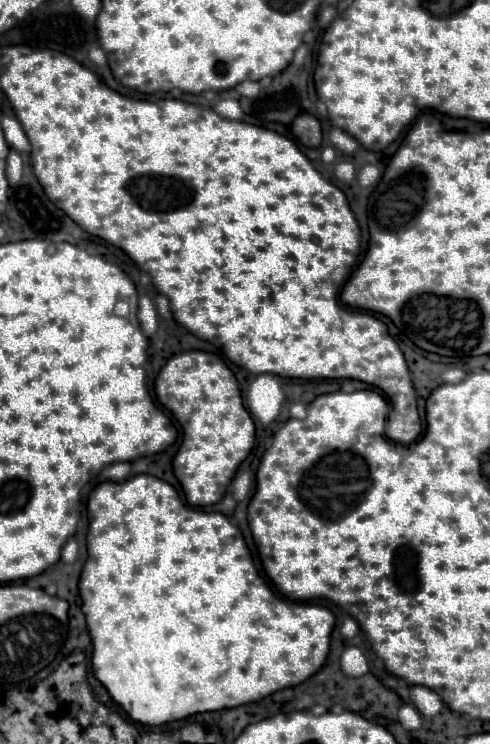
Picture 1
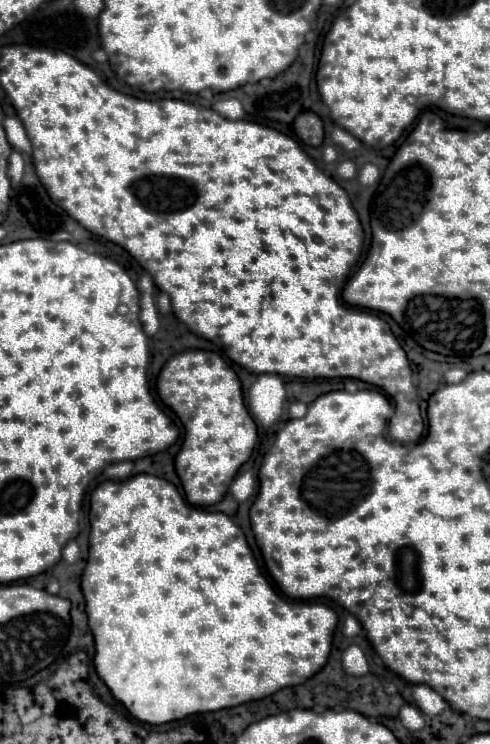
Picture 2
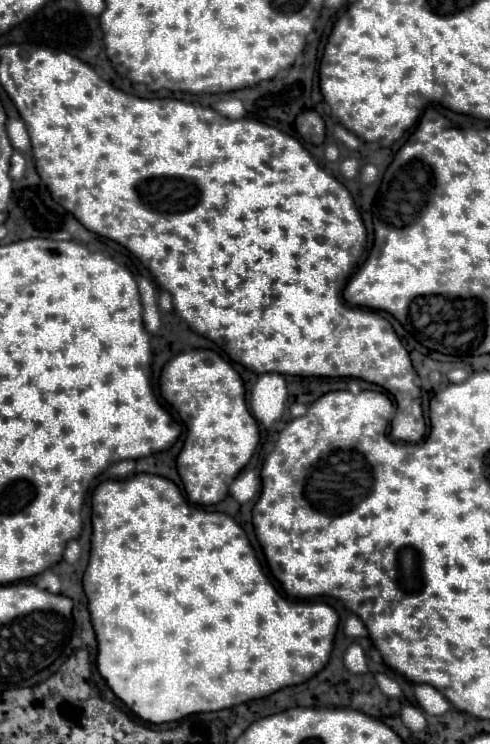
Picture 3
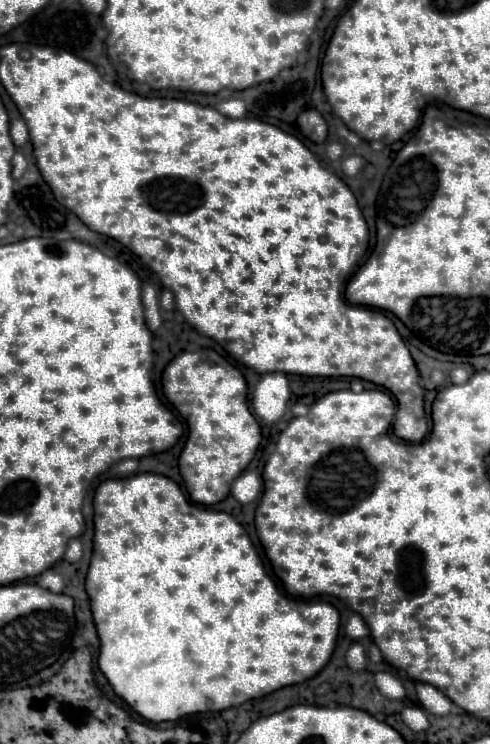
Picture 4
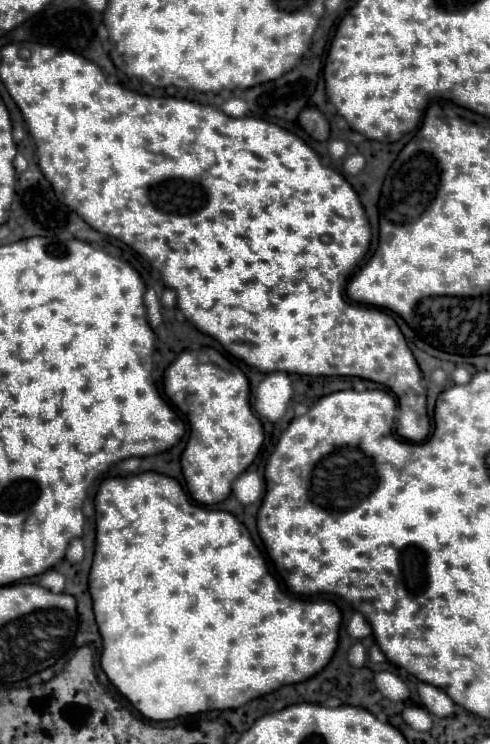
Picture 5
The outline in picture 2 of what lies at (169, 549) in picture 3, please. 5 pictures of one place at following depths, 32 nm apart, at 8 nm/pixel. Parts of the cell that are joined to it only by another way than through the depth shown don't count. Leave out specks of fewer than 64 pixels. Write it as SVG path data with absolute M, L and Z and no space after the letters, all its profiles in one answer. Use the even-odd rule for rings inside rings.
M136 474L126 480L106 480L102 482L92 494L90 494L90 550L88 550L88 562L82 572L82 594L86 600L86 614L88 614L88 626L94 636L94 668L100 680L110 688L112 696L124 704L124 708L136 720L159 726L168 722L182 720L190 714L198 712L214 712L222 708L240 706L244 702L266 698L286 686L296 686L306 682L310 676L314 676L328 660L332 634L336 628L336 614L324 604L316 602L292 602L282 598L272 584L264 578L260 572L252 550L246 544L246 538L242 530L222 512L206 512L200 508L194 508L186 504L180 496L180 492L166 480L150 476L150 474Z

